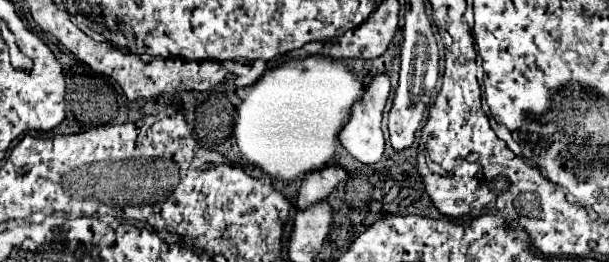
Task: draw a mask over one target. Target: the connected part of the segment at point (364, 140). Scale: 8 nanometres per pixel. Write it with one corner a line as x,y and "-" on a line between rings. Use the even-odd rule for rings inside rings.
379,73
375,75
373,83
369,85
369,89
365,91
361,103
355,103
353,111
351,111
351,119
347,121
347,125
343,127
343,131
339,133
339,141
341,145
361,163
367,163
367,165
373,165
377,163
381,157
383,157
383,151
385,151
385,139
383,139
383,131
381,131
381,115
383,115
383,107
387,103
387,97
389,97
389,89
391,89
391,83
389,83
389,75
387,73

